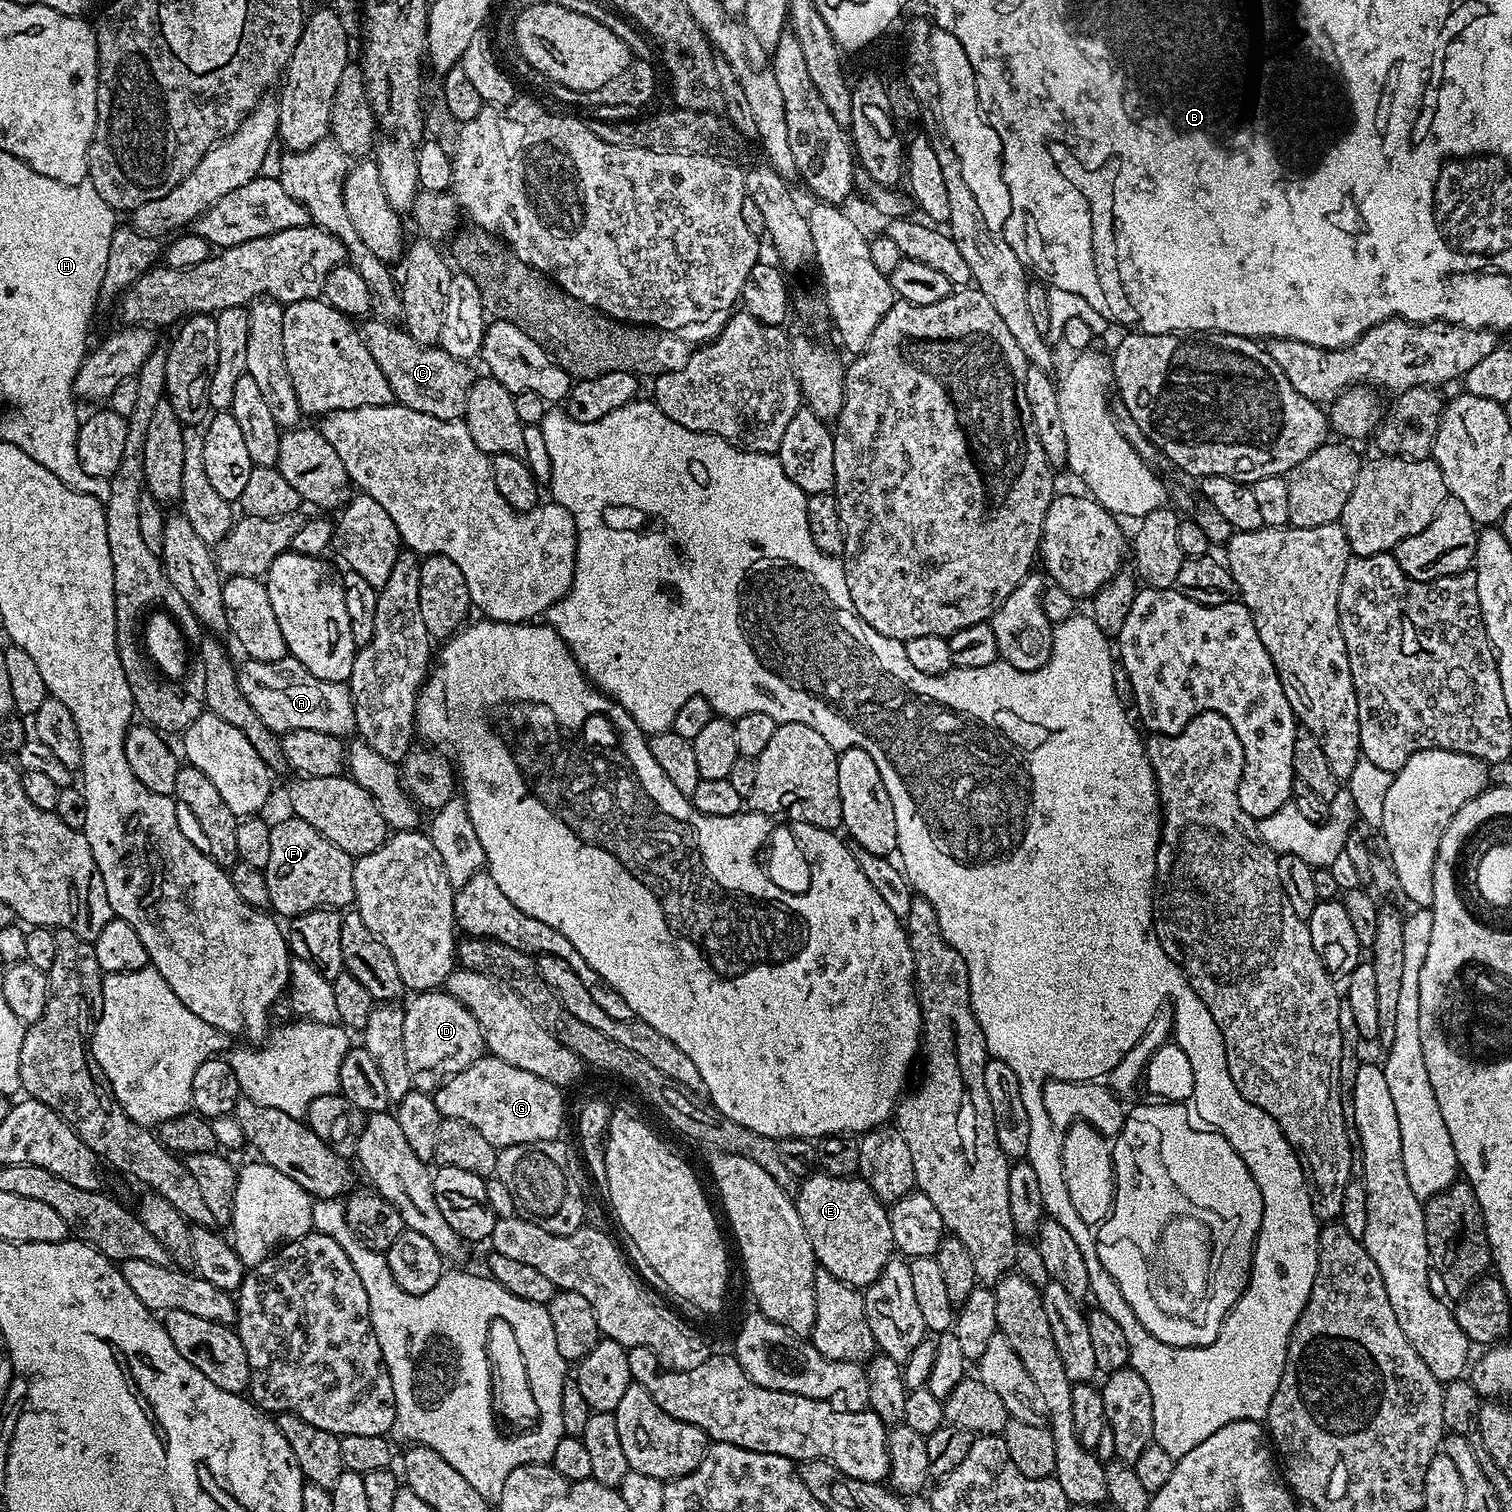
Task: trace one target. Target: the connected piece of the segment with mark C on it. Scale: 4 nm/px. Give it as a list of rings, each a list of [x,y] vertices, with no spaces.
[[[379,318],[365,319],[362,335],[370,354],[374,354],[374,362],[378,362],[378,370],[382,370],[382,374],[386,374],[386,382],[390,382],[395,403],[404,404],[410,410],[418,410],[422,414],[430,414],[443,420],[459,420],[463,417],[474,379],[473,365],[469,361],[454,358],[439,346],[424,347],[412,340],[403,327],[393,326],[389,321]]]

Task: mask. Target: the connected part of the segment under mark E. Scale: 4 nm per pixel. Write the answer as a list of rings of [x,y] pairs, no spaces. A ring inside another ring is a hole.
[[[817,1171],[815,1174],[807,1177],[801,1183],[800,1193],[794,1197],[794,1203],[798,1210],[798,1218],[802,1218],[802,1226],[806,1230],[806,1234],[810,1238],[810,1246],[816,1249],[816,1262],[823,1271],[828,1272],[834,1278],[838,1278],[841,1282],[849,1284],[852,1288],[865,1289],[869,1284],[873,1284],[878,1278],[878,1274],[882,1274],[882,1270],[888,1265],[888,1261],[894,1256],[894,1234],[891,1233],[891,1218],[889,1209],[886,1204],[878,1199],[874,1190],[867,1185],[861,1178],[856,1176],[830,1176],[826,1172]]]

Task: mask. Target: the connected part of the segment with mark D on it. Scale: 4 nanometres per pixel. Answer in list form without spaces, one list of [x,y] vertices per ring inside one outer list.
[[[446,990],[418,992],[404,1008],[402,1046],[406,1046],[406,1067],[410,1069],[413,1089],[429,1094],[448,1077],[466,1070],[485,1055],[484,1035],[470,1010]]]

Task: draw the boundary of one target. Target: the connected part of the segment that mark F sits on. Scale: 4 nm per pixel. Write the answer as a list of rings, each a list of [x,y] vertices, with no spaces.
[[[287,818],[281,824],[278,822],[272,824],[272,833],[270,834],[270,862],[264,867],[264,877],[266,884],[270,886],[270,908],[277,917],[291,918],[300,916],[304,912],[309,912],[315,908],[331,908],[333,910],[344,910],[354,901],[354,860],[353,857],[346,854],[346,850],[338,850],[338,846],[334,846],[334,842],[330,842],[321,832],[314,830],[314,826],[310,826],[310,822],[302,822],[295,818]]]

